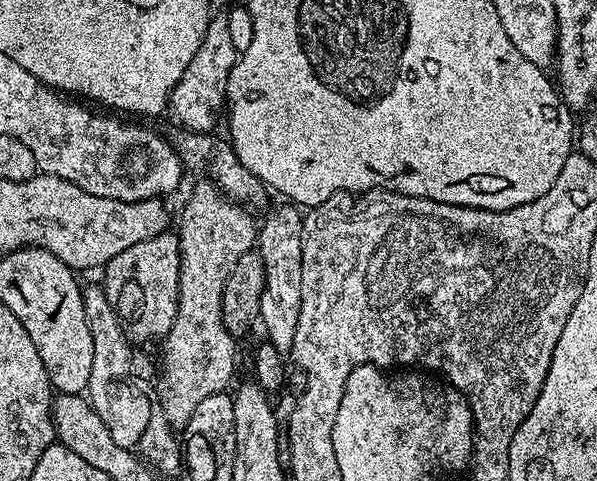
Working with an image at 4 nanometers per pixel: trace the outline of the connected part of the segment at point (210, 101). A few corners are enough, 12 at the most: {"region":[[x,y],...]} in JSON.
{"region":[[213,16],[168,97],[185,130],[211,134],[238,57],[232,26]]}

